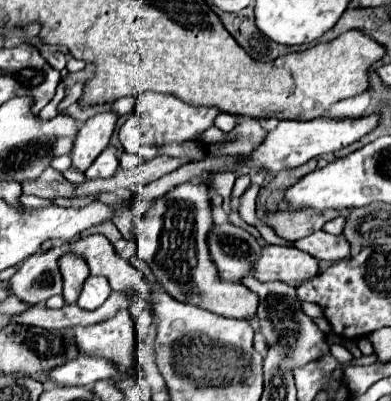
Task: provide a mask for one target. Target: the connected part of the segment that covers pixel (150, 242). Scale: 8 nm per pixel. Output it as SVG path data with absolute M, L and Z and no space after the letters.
M193 179L187 183L177 185L163 197L155 199L145 207L143 215L135 219L135 235L137 235L137 247L139 247L139 257L151 267L153 275L157 277L157 283L177 301L197 305L201 309L207 309L211 313L223 315L223 317L235 317L235 319L247 319L255 317L257 309L257 295L249 291L241 283L229 283L219 277L217 265L211 259L209 253L209 231L213 229L213 207L211 207L211 197L209 197L209 187L201 179Z

